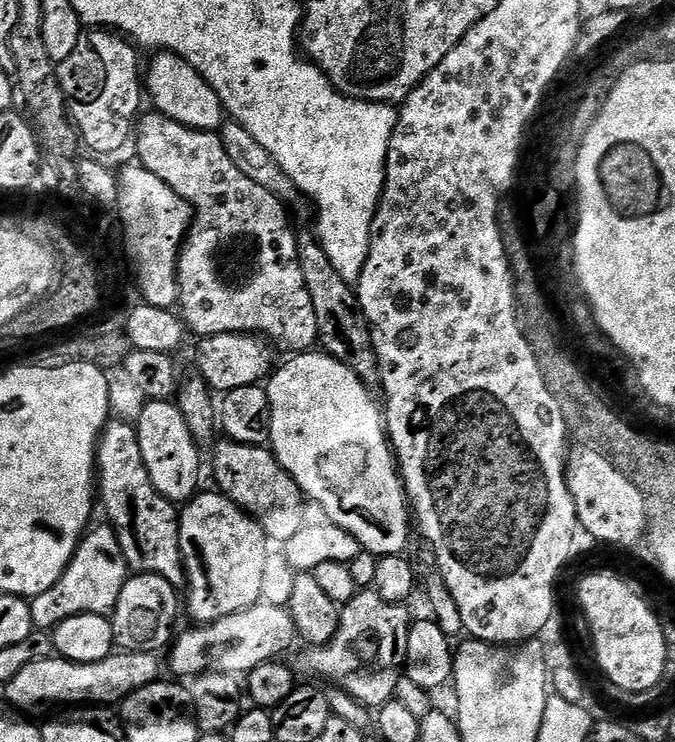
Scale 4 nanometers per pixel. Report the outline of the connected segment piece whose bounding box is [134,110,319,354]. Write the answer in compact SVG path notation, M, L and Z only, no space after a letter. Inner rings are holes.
M155 110L149 113L149 116L144 114L139 117L134 132L139 163L150 170L150 174L158 174L158 178L162 178L162 182L166 182L166 186L188 202L195 212L195 219L180 249L178 277L178 312L187 331L191 335L193 332L196 338L223 332L251 332L277 345L280 343L292 354L309 351L319 341L318 319L303 282L296 233L294 225L288 221L286 204L238 170L216 132L187 128Z

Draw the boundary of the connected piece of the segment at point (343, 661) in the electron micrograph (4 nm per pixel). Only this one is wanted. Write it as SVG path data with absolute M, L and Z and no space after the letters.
M360 590L349 604L340 609L338 630L330 642L307 649L304 664L316 676L337 684L360 704L379 710L396 695L396 687L405 675L404 659L408 641L407 607L386 602L375 590Z

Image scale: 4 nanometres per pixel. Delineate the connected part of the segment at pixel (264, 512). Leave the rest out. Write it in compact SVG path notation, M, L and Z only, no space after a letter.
M227 438L215 445L212 468L216 471L215 487L253 520L262 526L269 541L287 542L302 530L306 497L291 474L276 461L271 447L258 444L239 444Z

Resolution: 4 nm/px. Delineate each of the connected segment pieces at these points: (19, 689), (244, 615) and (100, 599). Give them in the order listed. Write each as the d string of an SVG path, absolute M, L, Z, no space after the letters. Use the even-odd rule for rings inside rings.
M155 652L113 654L93 664L65 660L54 654L48 660L30 662L30 666L25 666L19 674L10 678L8 684L3 685L2 692L8 695L7 703L24 714L32 714L28 712L44 708L47 704L84 706L87 700L92 706L116 706L125 696L132 695L148 684L157 683L161 679L160 664L162 668L161 657Z
M261 602L253 608L238 610L238 614L218 618L212 624L192 626L181 636L179 633L167 653L166 664L172 667L176 678L195 678L204 672L247 674L266 662L283 657L283 652L297 640L294 618L288 609Z
M111 526L93 527L84 533L76 553L70 558L60 581L40 596L31 597L32 623L37 629L51 630L78 614L98 614L111 617L118 594L128 580L130 569L122 554L122 546Z

